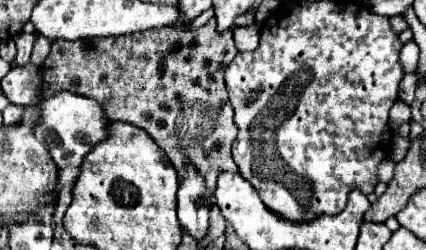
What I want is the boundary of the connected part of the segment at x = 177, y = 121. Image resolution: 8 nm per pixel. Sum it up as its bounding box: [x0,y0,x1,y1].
[41,19,239,197]

